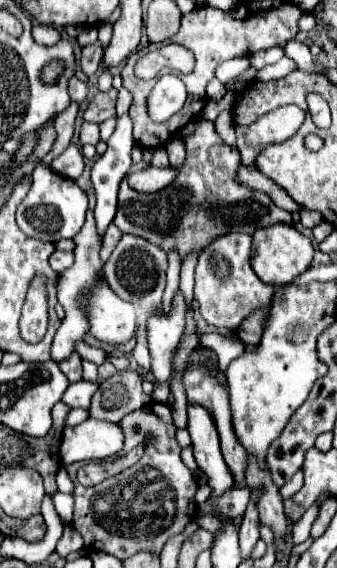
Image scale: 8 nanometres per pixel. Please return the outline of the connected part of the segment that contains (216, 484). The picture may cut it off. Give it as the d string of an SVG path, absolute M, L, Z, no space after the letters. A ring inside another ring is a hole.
M197 403L187 407L187 415L189 415L187 431L193 439L195 461L199 469L209 477L213 497L217 497L233 487L233 479L229 475L229 469L225 467L225 461L219 449L219 435L217 435L213 415L203 405L197 405Z

